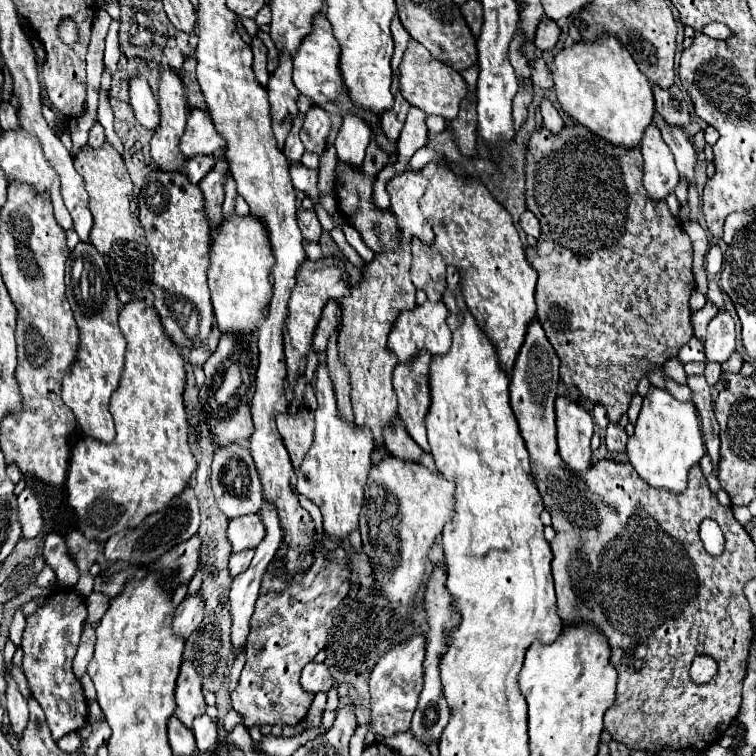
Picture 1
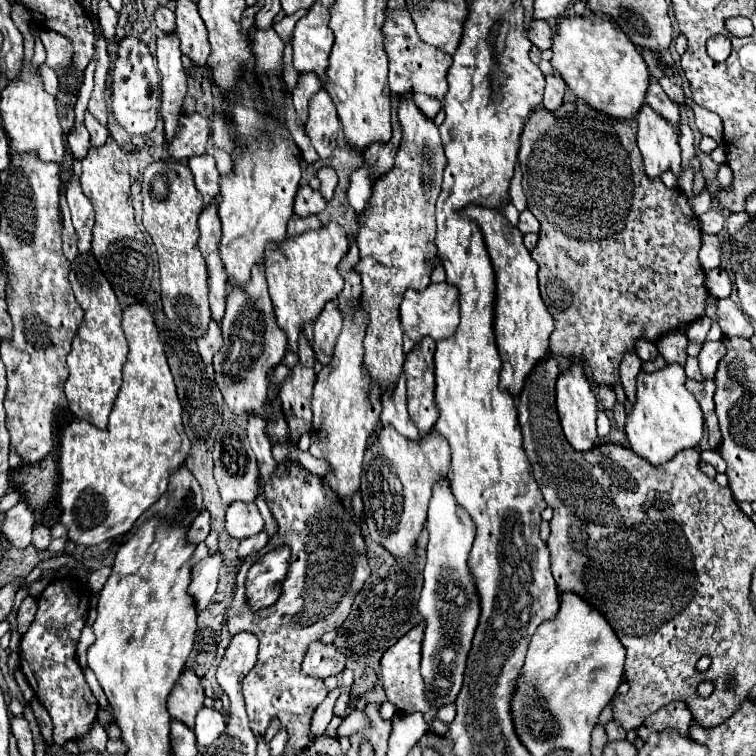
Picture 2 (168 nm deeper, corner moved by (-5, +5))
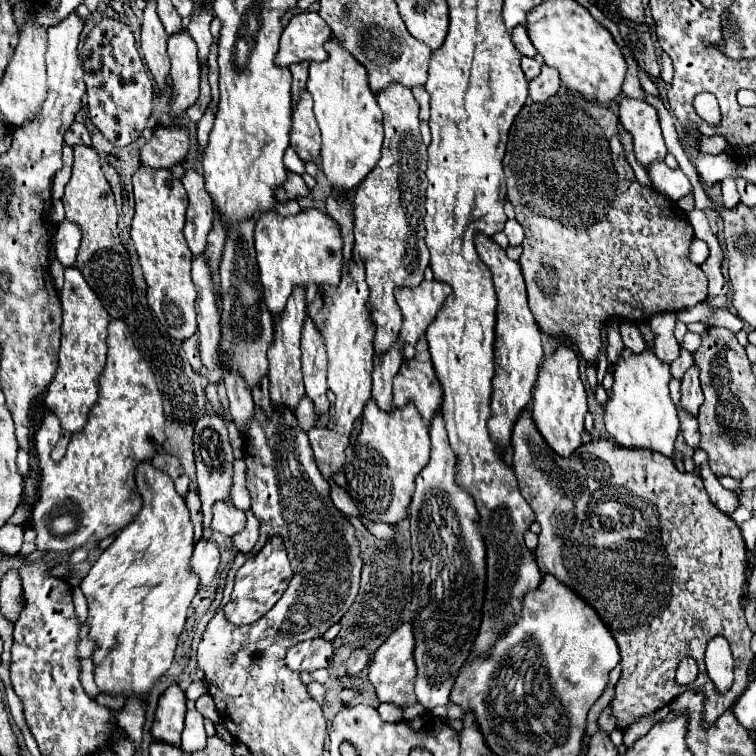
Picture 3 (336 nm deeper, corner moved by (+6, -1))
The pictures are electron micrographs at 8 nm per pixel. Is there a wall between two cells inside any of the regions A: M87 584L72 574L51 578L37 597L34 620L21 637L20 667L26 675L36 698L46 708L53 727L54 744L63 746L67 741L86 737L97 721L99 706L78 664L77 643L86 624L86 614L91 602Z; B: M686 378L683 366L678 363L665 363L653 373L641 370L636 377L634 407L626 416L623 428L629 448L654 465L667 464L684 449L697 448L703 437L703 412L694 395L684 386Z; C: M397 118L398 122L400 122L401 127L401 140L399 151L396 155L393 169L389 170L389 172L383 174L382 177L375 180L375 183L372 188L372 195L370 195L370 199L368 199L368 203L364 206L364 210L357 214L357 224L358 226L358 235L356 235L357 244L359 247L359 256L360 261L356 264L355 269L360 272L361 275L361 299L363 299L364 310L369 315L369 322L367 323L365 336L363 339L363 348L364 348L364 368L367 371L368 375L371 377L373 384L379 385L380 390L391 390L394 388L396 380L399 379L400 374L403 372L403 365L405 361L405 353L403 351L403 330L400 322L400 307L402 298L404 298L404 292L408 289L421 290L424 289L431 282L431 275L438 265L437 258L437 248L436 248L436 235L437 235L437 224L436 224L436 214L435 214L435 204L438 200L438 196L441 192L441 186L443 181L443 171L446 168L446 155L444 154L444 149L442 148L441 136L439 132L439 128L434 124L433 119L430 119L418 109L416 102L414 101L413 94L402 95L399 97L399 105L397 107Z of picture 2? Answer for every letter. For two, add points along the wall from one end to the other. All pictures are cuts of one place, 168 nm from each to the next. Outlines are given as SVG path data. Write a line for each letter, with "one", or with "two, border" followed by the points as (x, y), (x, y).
A: one
B: one
C: one

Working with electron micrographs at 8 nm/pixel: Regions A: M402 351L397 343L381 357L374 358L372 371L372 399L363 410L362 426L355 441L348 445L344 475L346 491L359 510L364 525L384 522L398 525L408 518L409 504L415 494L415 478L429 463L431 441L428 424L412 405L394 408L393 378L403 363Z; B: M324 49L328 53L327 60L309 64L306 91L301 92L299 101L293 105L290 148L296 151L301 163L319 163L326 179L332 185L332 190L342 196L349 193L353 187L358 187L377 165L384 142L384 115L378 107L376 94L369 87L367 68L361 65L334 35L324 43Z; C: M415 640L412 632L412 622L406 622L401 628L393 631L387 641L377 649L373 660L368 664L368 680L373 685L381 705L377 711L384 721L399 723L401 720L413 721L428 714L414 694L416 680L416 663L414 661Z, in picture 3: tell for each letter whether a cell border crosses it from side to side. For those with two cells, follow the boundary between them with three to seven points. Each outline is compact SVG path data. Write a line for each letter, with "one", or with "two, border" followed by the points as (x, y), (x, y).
A: two, border (372, 397), (376, 404), (387, 412), (391, 412), (393, 407)
B: two, border (306, 89), (313, 101), (313, 114), (321, 137), (319, 162)
C: two, border (381, 702), (391, 702), (401, 712), (402, 719)

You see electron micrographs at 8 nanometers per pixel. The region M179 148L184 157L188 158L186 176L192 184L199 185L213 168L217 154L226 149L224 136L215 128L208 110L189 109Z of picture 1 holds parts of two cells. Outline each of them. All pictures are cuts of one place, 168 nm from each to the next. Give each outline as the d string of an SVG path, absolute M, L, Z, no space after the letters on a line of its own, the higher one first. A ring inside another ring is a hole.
M189 109L187 125L179 148L184 157L191 159L195 155L220 154L226 149L224 136L215 128L208 110Z
M214 154L195 155L193 158L188 159L186 176L188 176L191 183L199 185L207 172L213 168L216 159L217 155Z

